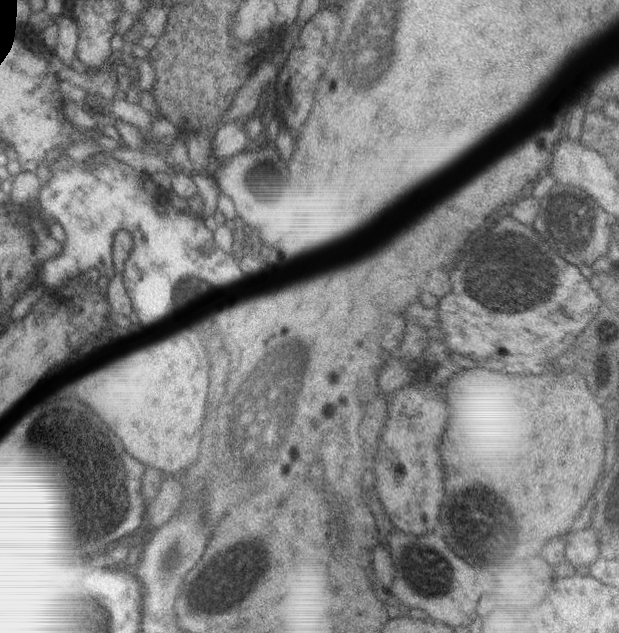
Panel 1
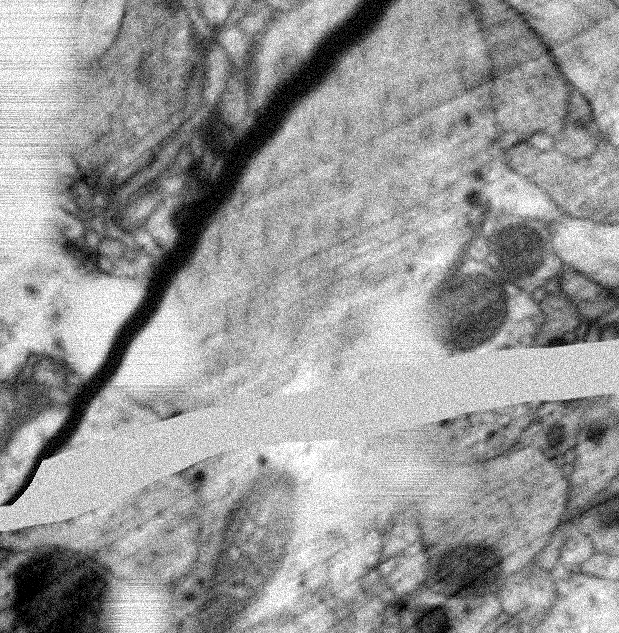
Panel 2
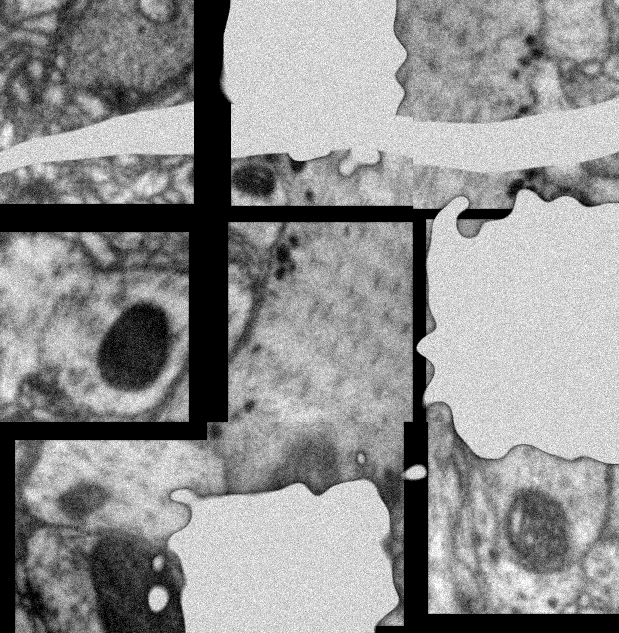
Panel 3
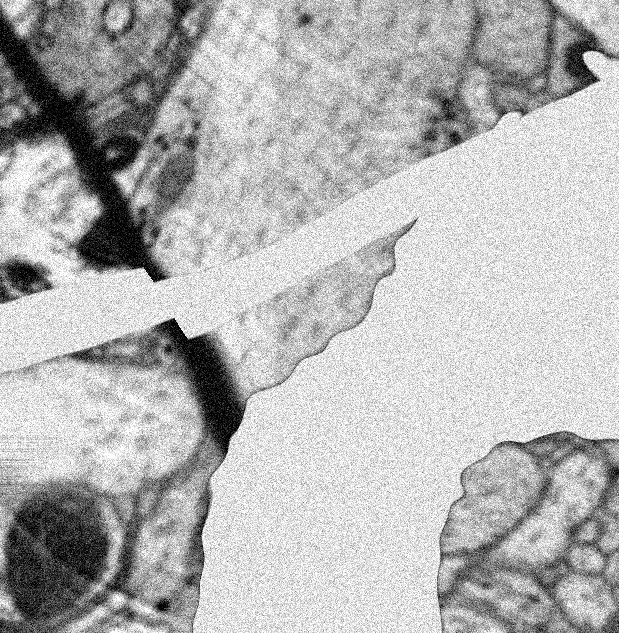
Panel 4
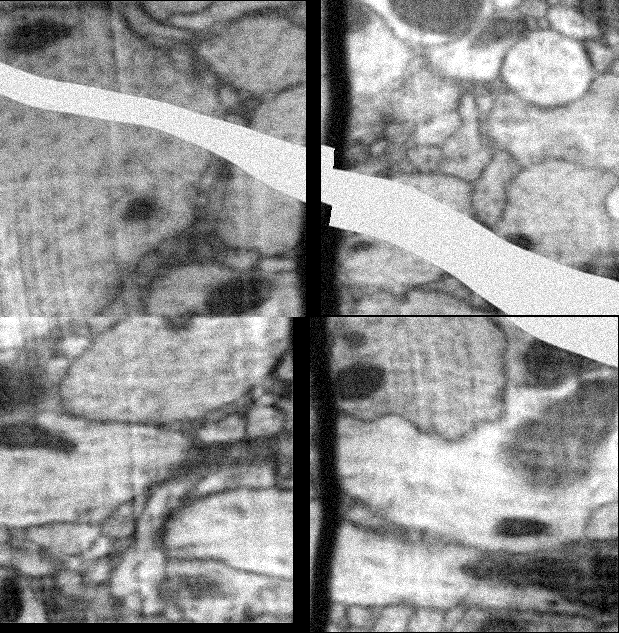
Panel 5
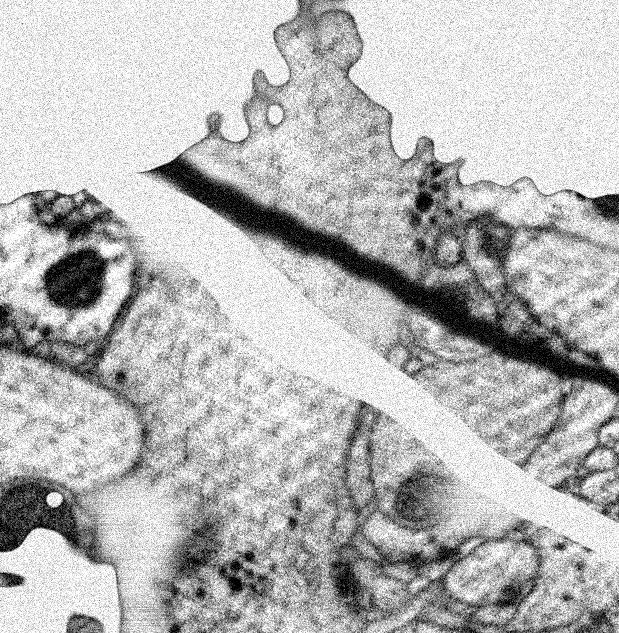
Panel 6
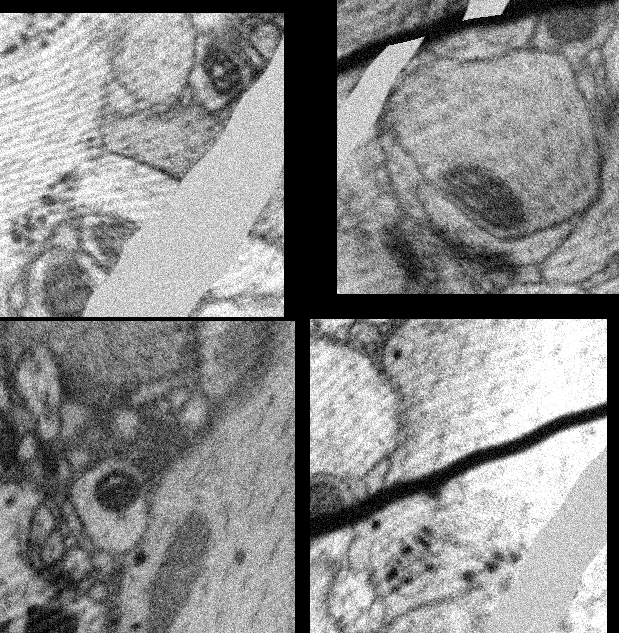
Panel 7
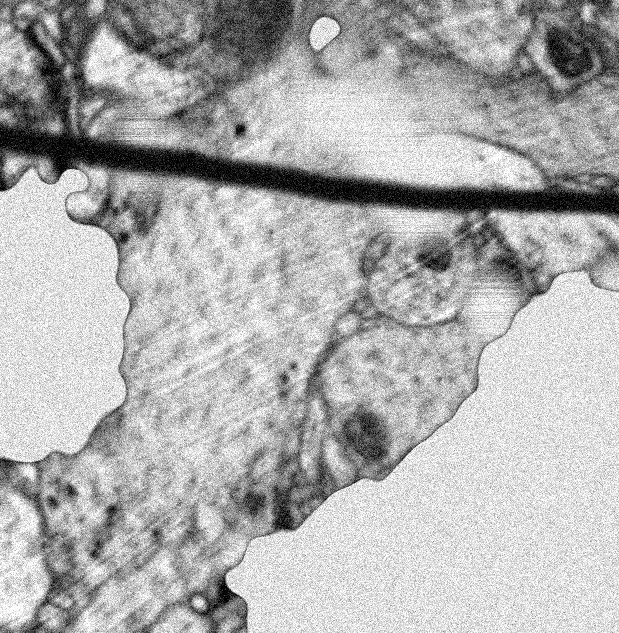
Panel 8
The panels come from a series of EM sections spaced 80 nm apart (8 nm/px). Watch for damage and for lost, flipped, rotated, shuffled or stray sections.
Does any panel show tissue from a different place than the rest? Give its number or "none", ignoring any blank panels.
5

